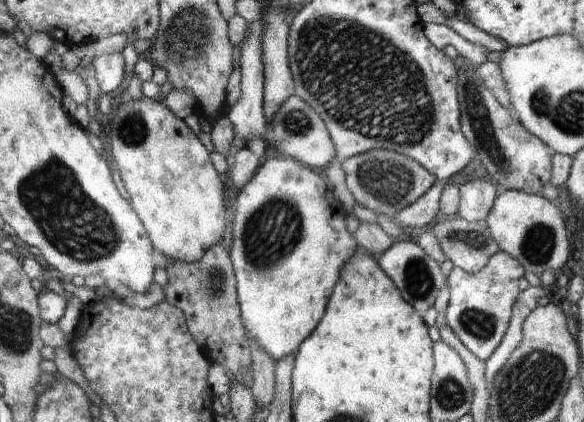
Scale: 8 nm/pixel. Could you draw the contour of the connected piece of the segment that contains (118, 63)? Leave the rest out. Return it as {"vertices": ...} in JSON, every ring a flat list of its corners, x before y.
{"vertices":[[123,52,103,54,93,60,95,76,101,92,116,96,125,78,125,57]]}

